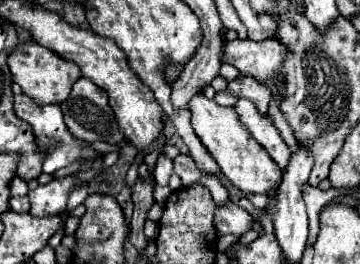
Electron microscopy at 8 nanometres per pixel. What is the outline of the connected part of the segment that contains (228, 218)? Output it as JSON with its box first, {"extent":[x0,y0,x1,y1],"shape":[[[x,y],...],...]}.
{"extent":[215,203,263,235],"shape":[[[225,203],[215,209],[215,229],[217,235],[243,235],[249,229],[255,229],[259,235],[263,235],[263,229],[259,229],[257,221],[235,203]]]}

